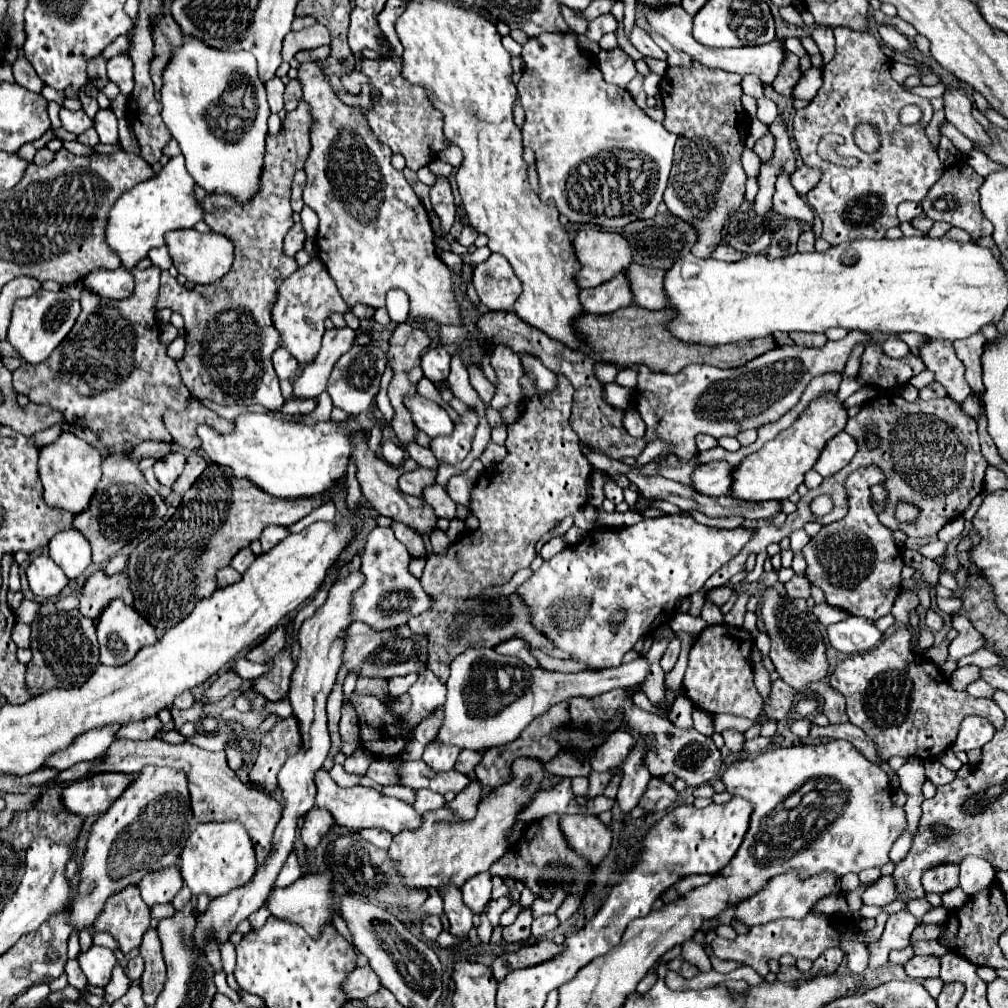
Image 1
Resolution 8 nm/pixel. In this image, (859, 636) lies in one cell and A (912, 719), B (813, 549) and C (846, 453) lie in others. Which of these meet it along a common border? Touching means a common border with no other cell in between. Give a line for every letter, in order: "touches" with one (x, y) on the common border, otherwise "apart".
A: touches (866, 650)
B: touches (862, 616)
C: apart

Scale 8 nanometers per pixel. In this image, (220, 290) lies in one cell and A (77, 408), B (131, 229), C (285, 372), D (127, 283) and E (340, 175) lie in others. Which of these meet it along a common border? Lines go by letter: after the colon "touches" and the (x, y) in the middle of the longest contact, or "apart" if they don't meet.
A: touches (181, 379)
B: touches (203, 208)
C: touches (272, 362)
D: apart
E: touches (309, 131)

